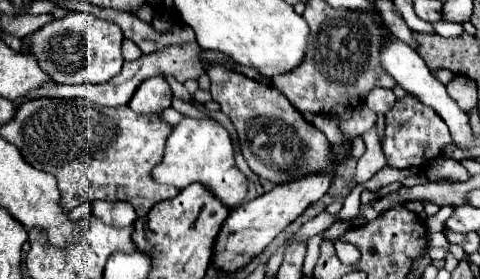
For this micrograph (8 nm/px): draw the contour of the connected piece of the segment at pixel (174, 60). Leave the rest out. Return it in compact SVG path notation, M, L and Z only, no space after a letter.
M192 41L192 43L182 43L182 45L170 45L170 47L162 47L150 55L142 55L140 59L136 61L130 61L130 63L124 63L122 65L122 71L106 81L106 83L100 83L100 85L92 85L92 83L86 83L86 85L58 85L58 83L44 83L42 87L36 87L34 91L30 91L26 97L18 99L16 101L16 107L20 107L24 101L30 101L30 99L38 99L38 97L62 97L62 99L70 99L70 97L84 97L84 99L90 99L92 103L96 105L104 105L104 107L118 107L118 105L126 105L134 91L138 89L138 85L150 77L156 77L156 75L162 75L162 77L174 77L176 81L184 83L188 79L200 79L202 75L208 75L208 69L212 67L212 63L208 63L206 59L202 59L202 47Z

